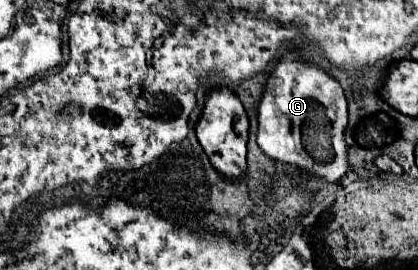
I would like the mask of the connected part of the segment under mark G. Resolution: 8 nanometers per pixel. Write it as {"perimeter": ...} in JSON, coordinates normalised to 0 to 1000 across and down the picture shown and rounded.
{"perimeter":[[[682,200],[639,296],[620,385],[620,548],[653,593],[806,681],[835,637],[825,474],[830,378],[811,304],[768,252],[715,230],[706,200]]]}

